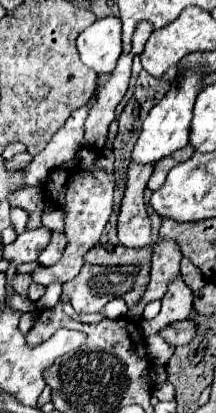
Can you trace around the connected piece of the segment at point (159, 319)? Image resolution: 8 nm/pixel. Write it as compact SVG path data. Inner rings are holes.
M176 276L170 284L168 284L168 292L162 298L162 310L156 318L152 320L142 320L140 328L142 332L148 334L156 334L158 330L162 330L164 326L176 322L176 320L186 320L190 310L192 310L192 300L194 300L194 292L188 290L188 286L184 284L184 280L180 276Z

